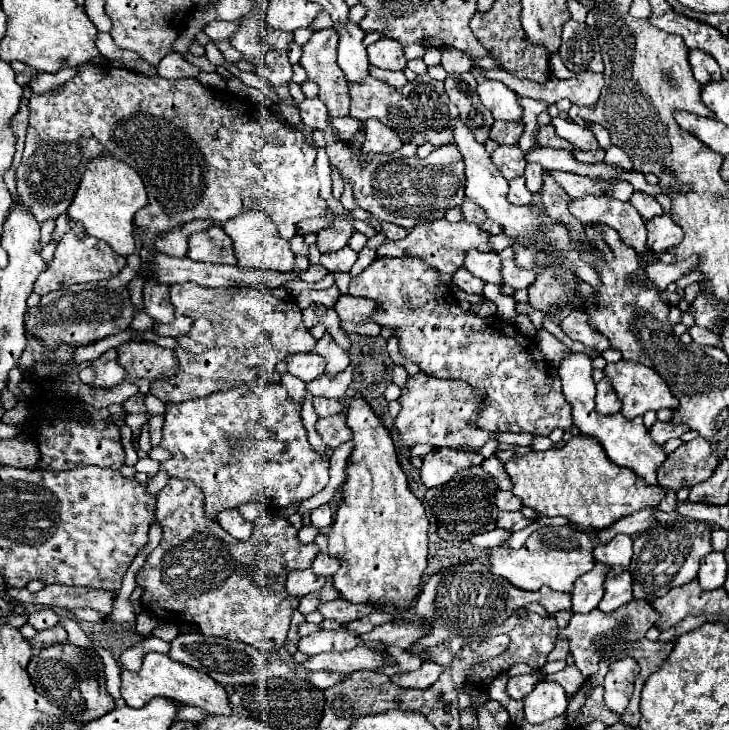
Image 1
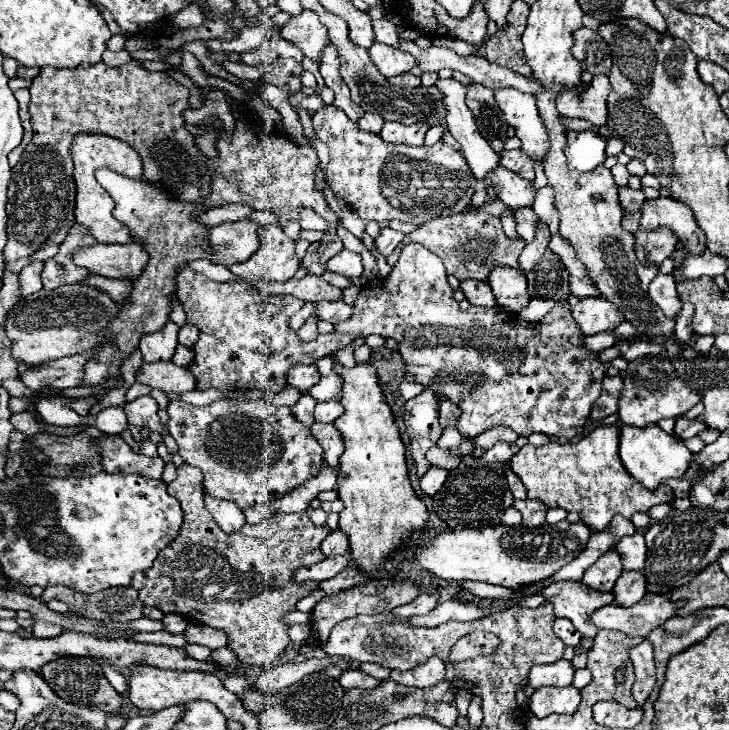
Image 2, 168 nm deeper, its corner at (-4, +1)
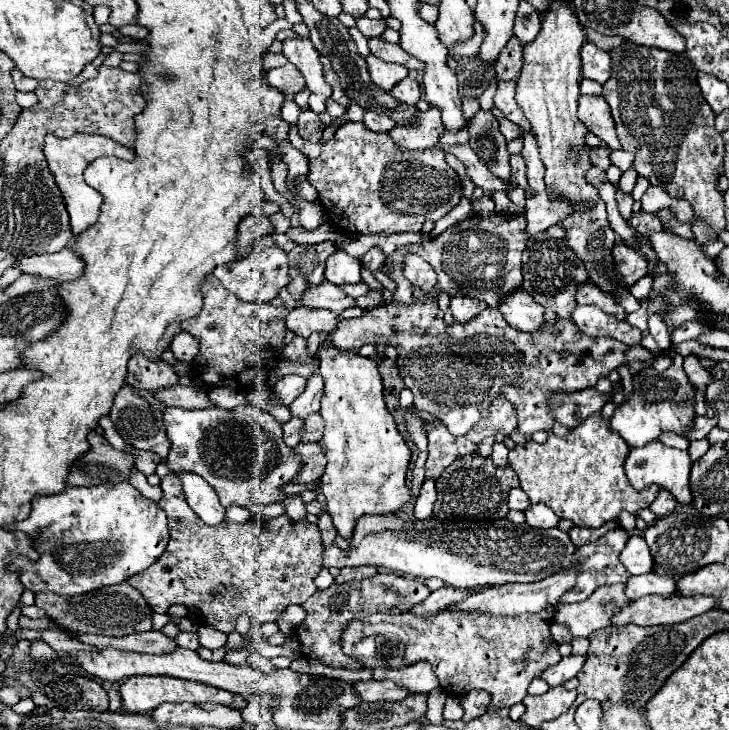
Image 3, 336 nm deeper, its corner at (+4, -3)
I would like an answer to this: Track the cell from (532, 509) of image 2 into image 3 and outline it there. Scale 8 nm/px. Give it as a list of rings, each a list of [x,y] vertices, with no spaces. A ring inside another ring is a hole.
[[[532,503],[526,511],[526,523],[530,527],[542,527],[542,529],[548,529],[548,527],[556,527],[558,523],[558,517],[554,515],[554,511],[542,503]]]

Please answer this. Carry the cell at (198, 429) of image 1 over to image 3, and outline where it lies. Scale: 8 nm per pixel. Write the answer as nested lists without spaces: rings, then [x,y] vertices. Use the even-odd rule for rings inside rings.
[[[242,405],[232,411],[218,407],[194,411],[168,407],[164,411],[164,427],[170,441],[166,459],[170,471],[200,475],[214,487],[224,507],[268,505],[286,499],[282,487],[288,485],[302,467],[300,455],[282,439],[282,425],[270,413],[254,405]]]

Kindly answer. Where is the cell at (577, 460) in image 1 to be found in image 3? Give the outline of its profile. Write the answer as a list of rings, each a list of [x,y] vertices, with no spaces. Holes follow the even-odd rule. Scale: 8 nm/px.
[[[600,415],[588,417],[580,427],[566,437],[548,435],[546,443],[526,441],[508,453],[508,463],[516,471],[520,489],[532,503],[548,505],[558,517],[570,519],[578,527],[600,527],[618,519],[622,511],[636,515],[648,507],[656,495],[658,485],[636,491],[624,475],[624,459],[630,447],[616,435]]]

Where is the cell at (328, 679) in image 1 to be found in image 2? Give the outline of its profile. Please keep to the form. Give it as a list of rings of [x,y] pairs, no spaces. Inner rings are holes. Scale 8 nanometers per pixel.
[[[352,669],[352,671],[344,671],[342,677],[338,679],[338,683],[344,687],[344,689],[372,689],[372,687],[378,687],[382,681],[380,679],[374,679],[366,673],[362,673],[360,669]]]

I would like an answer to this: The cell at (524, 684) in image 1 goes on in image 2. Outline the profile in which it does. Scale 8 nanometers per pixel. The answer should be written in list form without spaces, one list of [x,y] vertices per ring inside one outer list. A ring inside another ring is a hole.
[[[560,659],[556,663],[552,663],[552,665],[536,665],[536,667],[532,667],[528,685],[534,687],[534,689],[538,689],[542,685],[566,687],[566,685],[572,685],[572,679],[574,679],[572,663],[566,661],[566,659]]]

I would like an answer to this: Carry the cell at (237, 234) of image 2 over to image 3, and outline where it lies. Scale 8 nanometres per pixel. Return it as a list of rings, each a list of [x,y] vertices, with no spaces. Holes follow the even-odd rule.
[[[246,215],[240,223],[238,223],[238,233],[236,233],[236,251],[238,251],[238,259],[242,259],[244,255],[248,255],[256,243],[256,239],[260,239],[262,235],[270,235],[274,233],[274,227],[270,223],[268,217],[254,217],[254,215]]]

